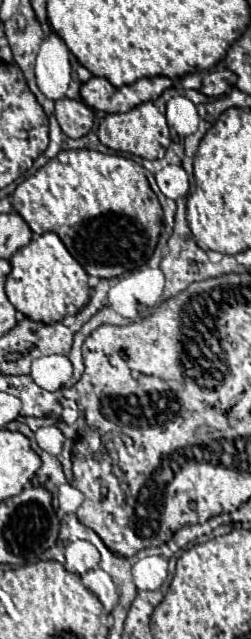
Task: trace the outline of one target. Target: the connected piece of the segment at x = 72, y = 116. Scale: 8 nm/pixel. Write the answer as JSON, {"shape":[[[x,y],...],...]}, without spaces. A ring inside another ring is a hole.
{"shape":[[[62,98],[56,102],[56,120],[68,138],[82,138],[92,130],[94,114],[84,102]]]}

